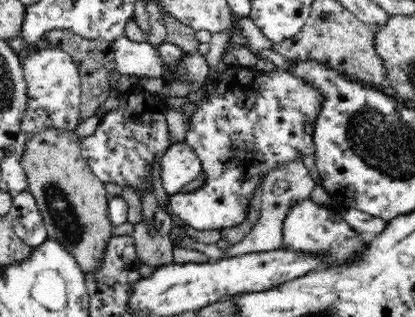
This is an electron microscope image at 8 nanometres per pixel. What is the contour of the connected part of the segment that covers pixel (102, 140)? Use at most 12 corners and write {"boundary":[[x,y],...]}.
{"boundary":[[119,92],[82,156],[103,183],[151,188],[175,103]]}

